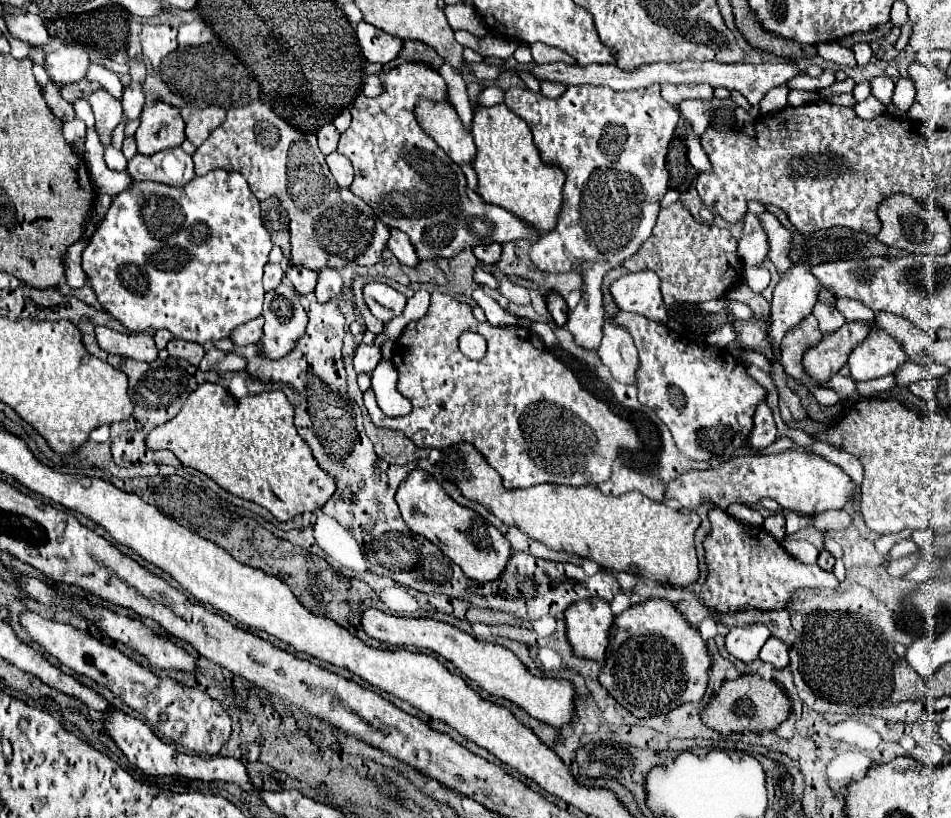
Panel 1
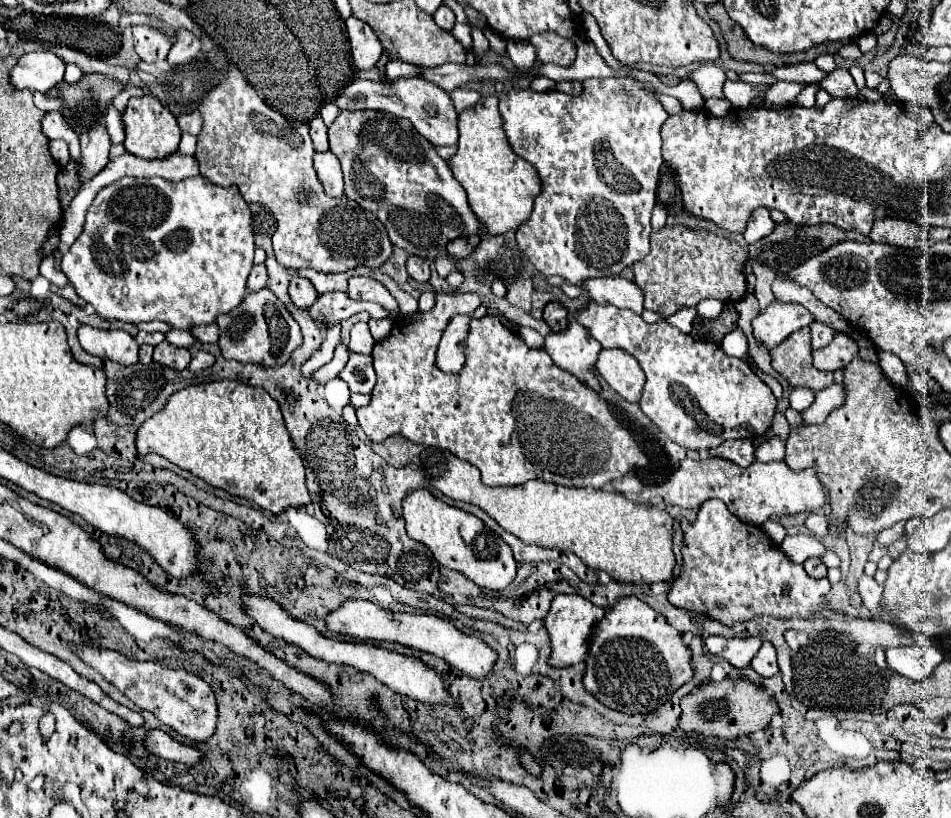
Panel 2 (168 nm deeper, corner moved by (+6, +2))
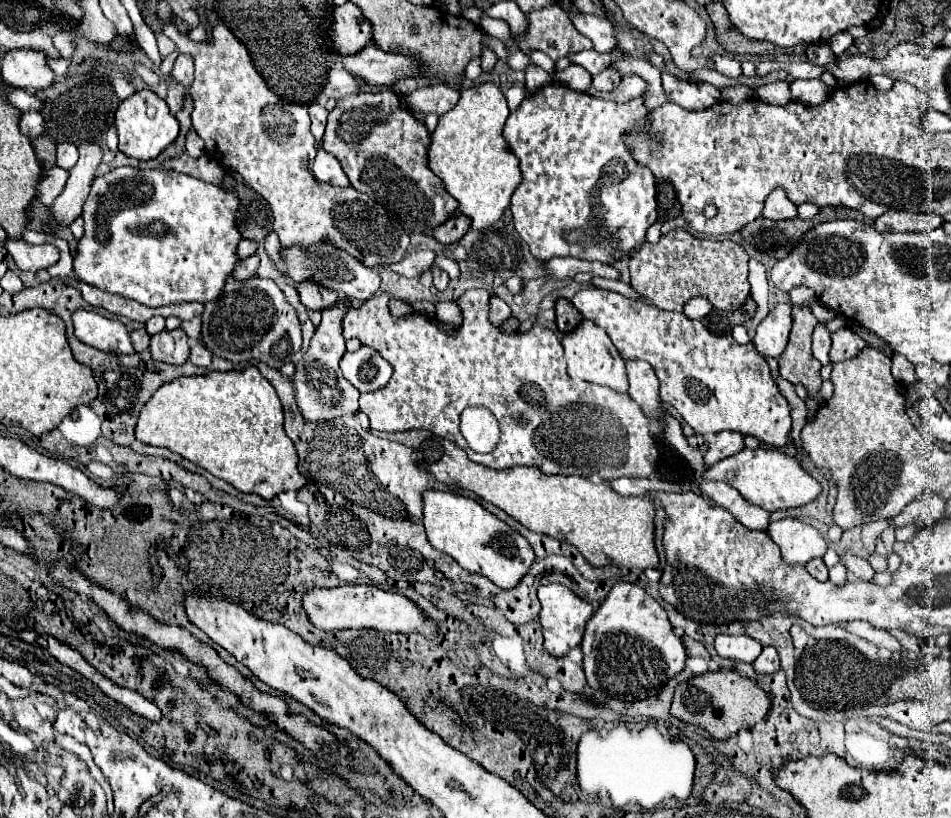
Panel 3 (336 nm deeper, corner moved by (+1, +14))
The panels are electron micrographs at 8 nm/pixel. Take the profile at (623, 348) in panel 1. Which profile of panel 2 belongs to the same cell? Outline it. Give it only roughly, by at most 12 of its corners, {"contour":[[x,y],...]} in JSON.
{"contour":[[622,348],[602,350],[598,374],[628,402],[646,376]]}

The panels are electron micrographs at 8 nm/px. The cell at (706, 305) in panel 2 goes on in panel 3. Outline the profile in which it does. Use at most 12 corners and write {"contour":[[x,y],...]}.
{"contour":[[703,298],[685,304],[683,314],[701,320],[711,312],[711,304]]}

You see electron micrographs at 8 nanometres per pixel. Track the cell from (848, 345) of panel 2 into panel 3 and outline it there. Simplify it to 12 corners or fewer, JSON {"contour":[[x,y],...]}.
{"contour":[[849,328],[831,334],[833,364],[855,358],[867,346]]}

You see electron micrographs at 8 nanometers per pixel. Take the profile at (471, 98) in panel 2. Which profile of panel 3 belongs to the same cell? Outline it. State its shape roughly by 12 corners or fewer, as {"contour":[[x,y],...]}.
{"contour":[[433,84],[399,96],[401,108],[445,114],[459,100],[459,90]]}

